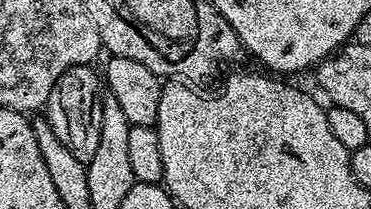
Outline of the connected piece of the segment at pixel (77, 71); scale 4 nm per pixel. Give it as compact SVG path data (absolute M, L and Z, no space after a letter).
M76 66L66 70L56 81L52 93L44 106L44 115L52 125L52 131L76 159L87 164L96 153L100 143L100 124L103 116L102 97L104 94L101 78L92 71L91 66Z

